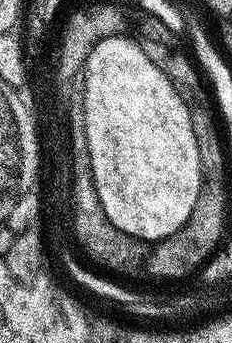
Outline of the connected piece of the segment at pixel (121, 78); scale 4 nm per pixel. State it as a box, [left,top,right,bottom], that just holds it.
[80,35,204,245]

